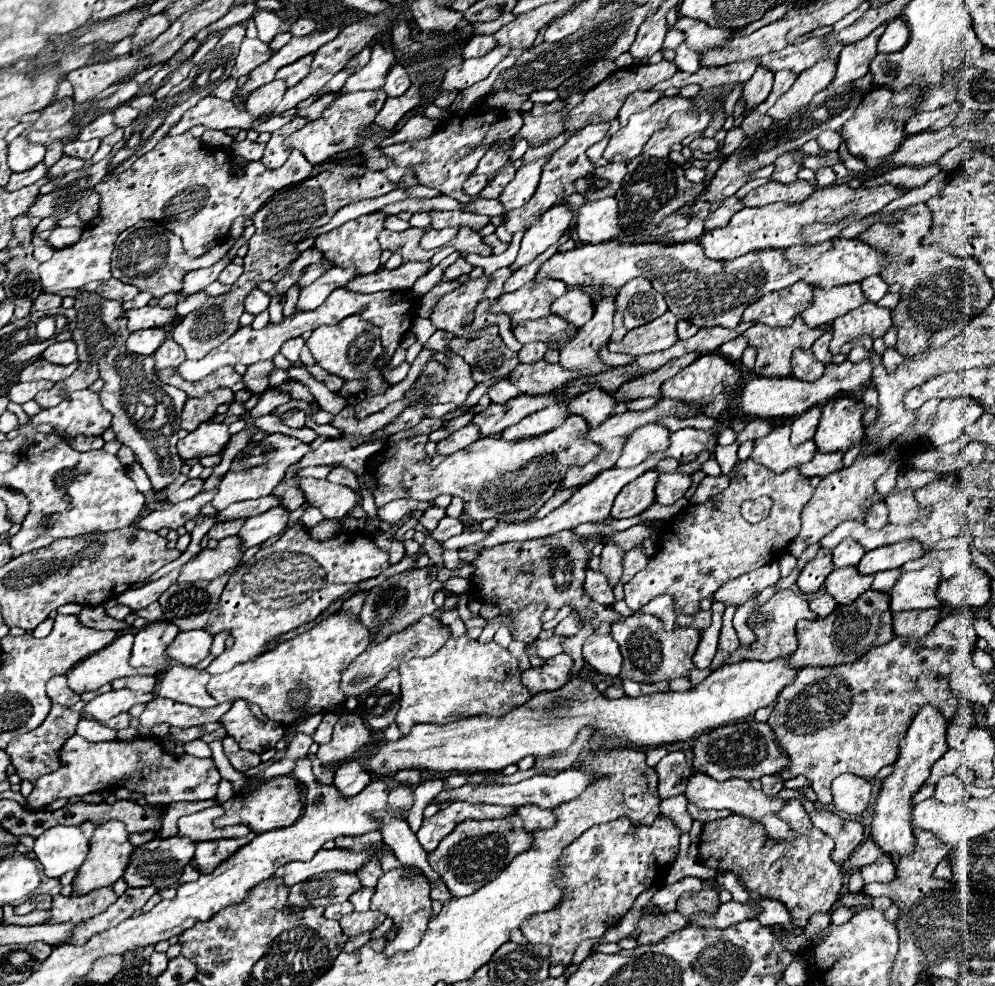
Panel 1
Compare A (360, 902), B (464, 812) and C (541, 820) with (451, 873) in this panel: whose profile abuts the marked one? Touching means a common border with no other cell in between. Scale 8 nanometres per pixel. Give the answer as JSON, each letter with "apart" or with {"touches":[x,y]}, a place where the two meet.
{"A":"apart","B":{"touches":[465,821]},"C":{"touches":[522,823]}}

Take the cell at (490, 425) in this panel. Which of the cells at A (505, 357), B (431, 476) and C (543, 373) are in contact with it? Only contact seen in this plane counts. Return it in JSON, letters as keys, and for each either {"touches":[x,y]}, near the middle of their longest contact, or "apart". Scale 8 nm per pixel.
{"A":"apart","B":{"touches":[491,435]},"C":{"touches":[532,394]}}

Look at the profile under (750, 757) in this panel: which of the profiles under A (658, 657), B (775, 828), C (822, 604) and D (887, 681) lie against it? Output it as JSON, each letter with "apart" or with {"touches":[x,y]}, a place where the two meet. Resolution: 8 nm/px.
{"A":"apart","B":{"touches":[723,781]},"C":"apart","D":{"touches":[778,746]}}

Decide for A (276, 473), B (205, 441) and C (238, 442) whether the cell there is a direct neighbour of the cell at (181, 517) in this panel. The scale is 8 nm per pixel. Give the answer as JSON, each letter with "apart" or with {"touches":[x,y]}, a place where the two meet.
{"A":{"touches":[215,494]},"B":"apart","C":{"touches":[209,488]}}

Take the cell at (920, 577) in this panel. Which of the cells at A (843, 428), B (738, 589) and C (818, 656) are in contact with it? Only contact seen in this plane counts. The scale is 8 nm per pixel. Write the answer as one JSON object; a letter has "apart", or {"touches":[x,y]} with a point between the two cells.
{"A":"apart","B":"apart","C":{"touches":[889,603]}}

